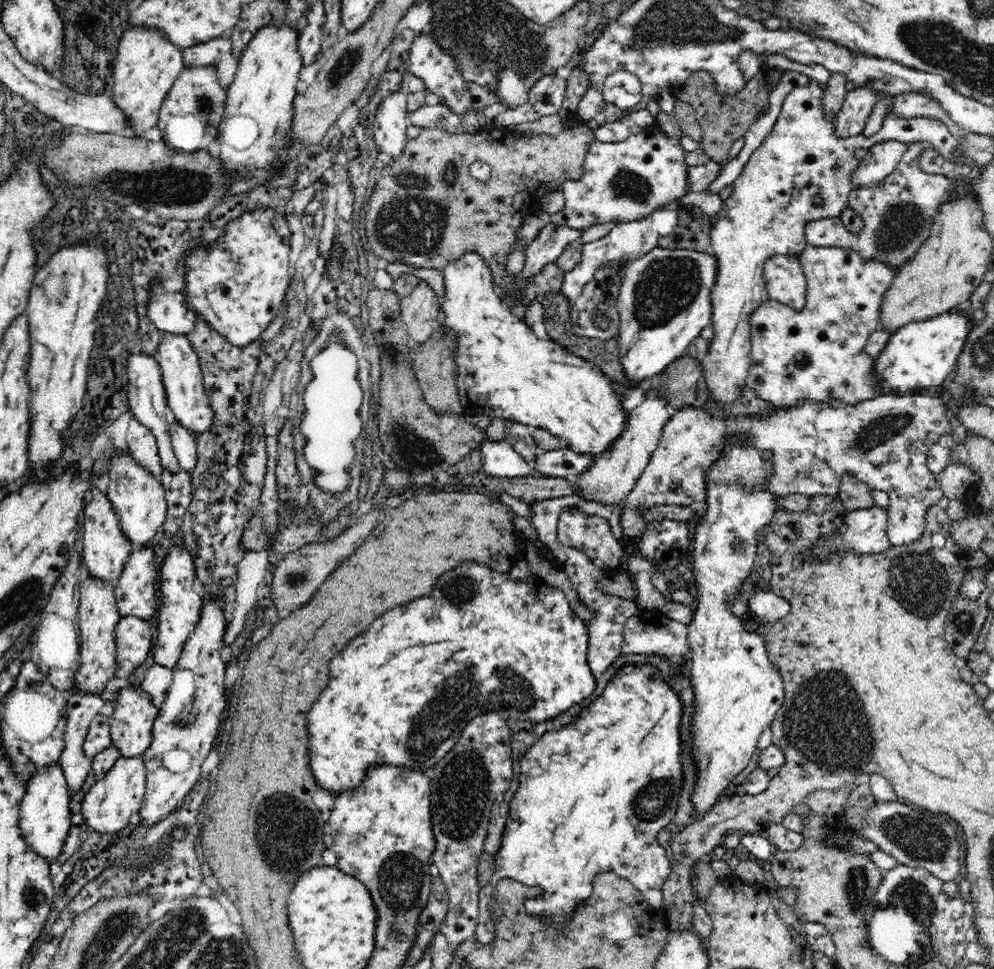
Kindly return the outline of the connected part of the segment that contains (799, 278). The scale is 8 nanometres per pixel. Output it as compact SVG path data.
M796 257L766 259L762 280L771 300L786 304L794 311L802 311L806 304L806 277Z

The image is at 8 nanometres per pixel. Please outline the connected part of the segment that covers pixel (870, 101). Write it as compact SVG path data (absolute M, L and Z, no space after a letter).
M868 85L855 86L854 90L850 90L846 94L842 108L834 116L836 137L853 137L862 134L879 98L879 95Z

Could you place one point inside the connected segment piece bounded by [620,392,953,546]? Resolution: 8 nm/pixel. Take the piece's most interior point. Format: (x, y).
(883, 441)

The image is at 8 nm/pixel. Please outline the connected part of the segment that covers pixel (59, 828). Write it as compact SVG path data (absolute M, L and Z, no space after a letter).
M56 764L42 769L40 773L34 773L33 780L26 785L25 790L26 794L22 798L19 810L19 829L31 850L38 853L38 856L44 857L50 864L55 862L57 856L62 852L70 829L69 784L66 783L61 766Z

